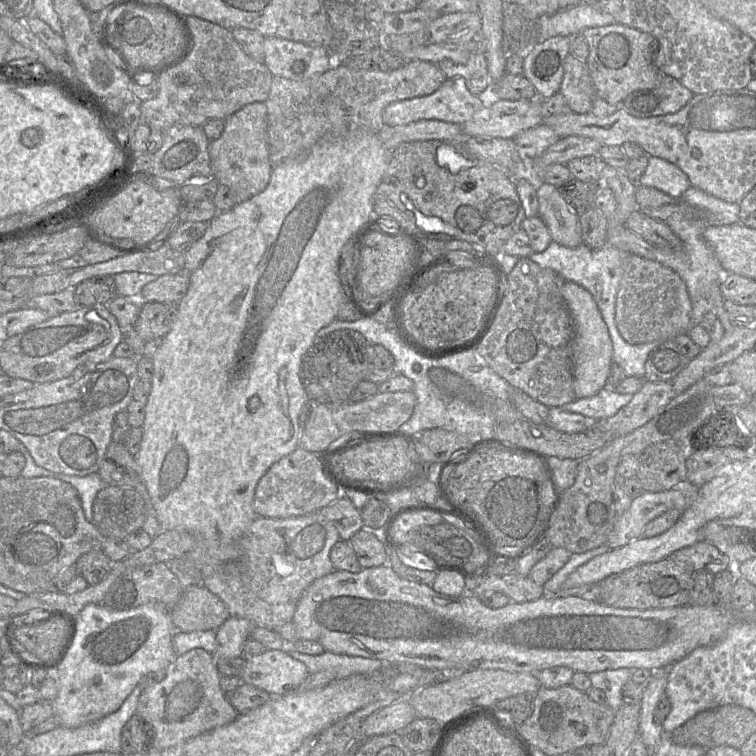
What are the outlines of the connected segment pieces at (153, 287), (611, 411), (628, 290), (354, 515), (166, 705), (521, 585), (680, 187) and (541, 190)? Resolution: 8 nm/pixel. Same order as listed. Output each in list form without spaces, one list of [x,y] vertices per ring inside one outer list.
[[[186,272],[165,274],[147,285],[140,293],[139,302],[179,302],[187,293],[189,278]]]
[[[603,388],[592,397],[576,399],[564,404],[561,408],[565,411],[578,413],[591,419],[603,419],[615,415],[632,398],[632,394],[619,394]]]
[[[635,254],[626,257],[626,263],[617,292],[615,320],[621,336],[630,344],[664,342],[676,336],[688,333],[693,326],[691,320],[692,303],[688,288],[683,279],[672,269],[661,263]]]
[[[340,496],[333,503],[317,512],[336,527],[340,540],[348,541],[363,528],[359,509],[345,496]]]
[[[195,648],[177,656],[167,667],[165,678],[143,690],[136,714],[153,730],[151,750],[164,751],[179,746],[237,718],[239,713],[220,687],[221,676],[215,664],[215,655]]]
[[[520,575],[490,576],[478,580],[473,595],[481,597],[494,592],[506,594],[515,603],[535,601],[545,595],[543,586],[536,584],[529,576]]]
[[[649,156],[648,165],[637,185],[652,187],[680,199],[691,187],[688,176],[675,164]]]
[[[541,184],[537,189],[538,216],[547,226],[552,241],[575,248],[582,244],[579,215],[569,207],[558,189]]]

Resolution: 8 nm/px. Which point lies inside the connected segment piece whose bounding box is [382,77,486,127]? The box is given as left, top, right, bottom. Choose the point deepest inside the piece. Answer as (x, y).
(452, 102)

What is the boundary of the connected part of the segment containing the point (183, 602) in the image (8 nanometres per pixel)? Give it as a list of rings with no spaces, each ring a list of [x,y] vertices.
[[[202,583],[185,588],[171,609],[173,626],[182,632],[216,630],[229,617],[223,601]]]

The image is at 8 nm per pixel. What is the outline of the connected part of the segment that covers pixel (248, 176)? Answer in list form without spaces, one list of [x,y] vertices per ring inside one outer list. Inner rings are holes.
[[[266,102],[248,104],[225,119],[222,135],[210,141],[209,154],[213,177],[219,185],[226,185],[231,190],[235,203],[247,201],[262,192],[272,173]]]

